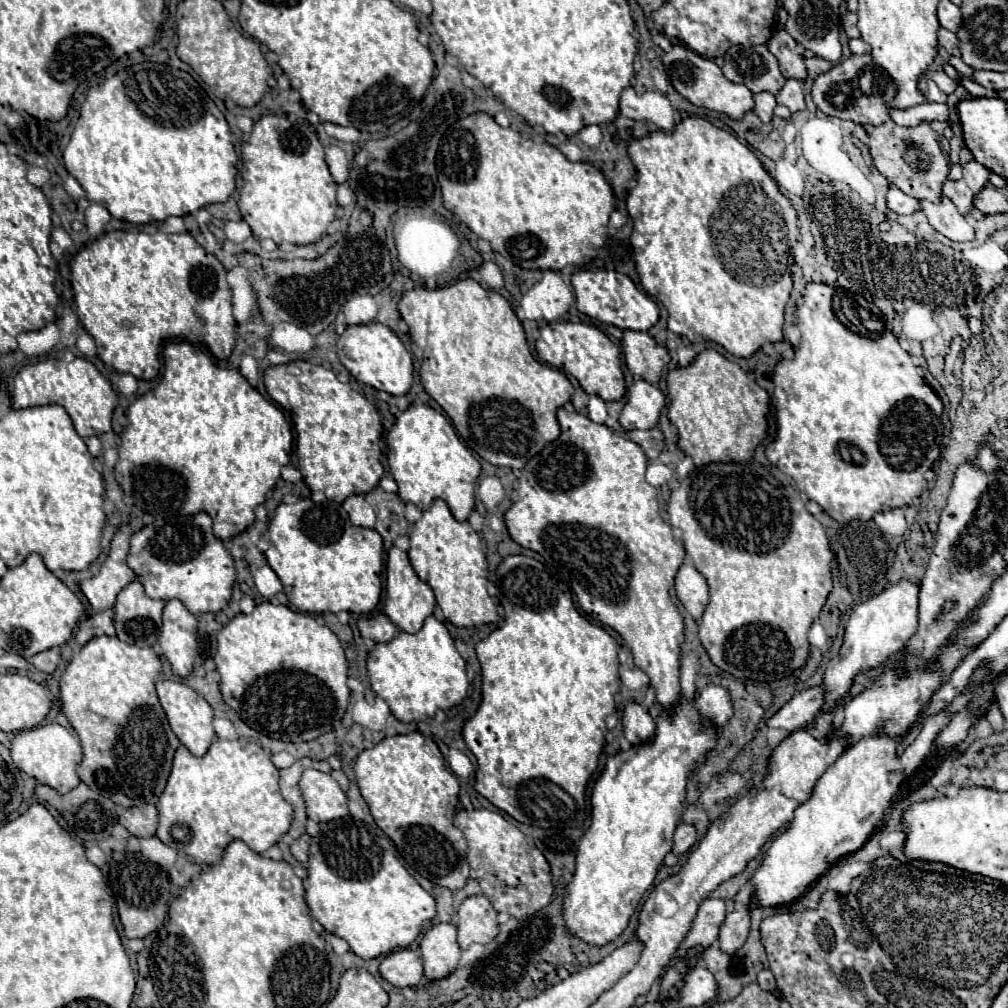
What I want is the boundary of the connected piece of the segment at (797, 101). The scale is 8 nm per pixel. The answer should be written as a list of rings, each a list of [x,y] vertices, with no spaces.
[[[788,79],[786,85],[780,89],[780,93],[776,95],[776,101],[778,101],[780,105],[786,105],[792,113],[806,109],[806,103],[804,103],[804,89],[802,89],[800,81]]]

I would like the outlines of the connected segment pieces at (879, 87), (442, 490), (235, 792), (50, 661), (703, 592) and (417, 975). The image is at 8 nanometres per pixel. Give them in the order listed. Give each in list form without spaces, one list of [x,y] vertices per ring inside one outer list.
[[[850,55],[834,69],[818,75],[812,85],[812,99],[816,107],[838,119],[850,119],[860,125],[880,125],[888,121],[888,101],[896,95],[892,79],[886,75],[882,67],[878,67],[870,55]]]
[[[410,405],[394,423],[394,427],[388,433],[388,467],[392,477],[398,483],[398,495],[406,503],[414,503],[418,509],[430,507],[434,499],[444,499],[452,511],[452,515],[458,521],[466,521],[468,515],[474,509],[476,503],[476,481],[482,471],[478,459],[472,455],[472,451],[464,445],[464,441],[458,437],[456,429],[452,427],[450,419],[442,415],[440,411],[432,409],[430,405]]]
[[[216,739],[202,757],[192,755],[184,745],[180,745],[174,755],[174,765],[166,789],[158,799],[160,821],[156,837],[174,847],[178,853],[192,857],[196,863],[218,863],[226,845],[234,839],[242,839],[252,851],[264,853],[280,841],[280,837],[290,829],[290,823],[294,819],[290,803],[282,799],[278,779],[280,775],[270,761],[270,753],[254,741]]]
[[[54,647],[54,649],[48,649],[48,651],[42,651],[38,655],[34,655],[30,659],[30,663],[38,669],[38,671],[44,671],[44,673],[54,673],[56,667],[60,665],[60,649]]]
[[[682,565],[676,573],[674,591],[684,609],[698,621],[708,605],[706,579],[692,565]]]
[[[400,949],[386,955],[378,967],[380,977],[396,989],[418,987],[422,981],[422,959],[416,949]]]

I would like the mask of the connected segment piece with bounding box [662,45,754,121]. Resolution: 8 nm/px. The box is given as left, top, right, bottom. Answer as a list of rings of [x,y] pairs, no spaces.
[[[674,45],[672,51],[664,53],[662,57],[666,73],[674,85],[674,89],[688,99],[692,105],[704,107],[704,109],[712,109],[718,113],[726,113],[730,119],[740,121],[748,111],[754,109],[754,95],[746,85],[736,85],[732,81],[728,81],[722,73],[722,69],[712,61],[706,59],[694,51],[690,51],[688,47],[682,45]]]

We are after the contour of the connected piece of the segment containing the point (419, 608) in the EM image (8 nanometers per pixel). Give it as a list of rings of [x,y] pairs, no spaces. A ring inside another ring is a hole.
[[[396,545],[388,551],[388,559],[386,559],[386,599],[384,599],[384,613],[392,619],[392,623],[396,623],[402,631],[406,633],[416,633],[424,619],[428,615],[432,615],[432,609],[434,609],[434,591],[428,583],[424,583],[410,559],[408,559],[408,553],[398,549]]]

